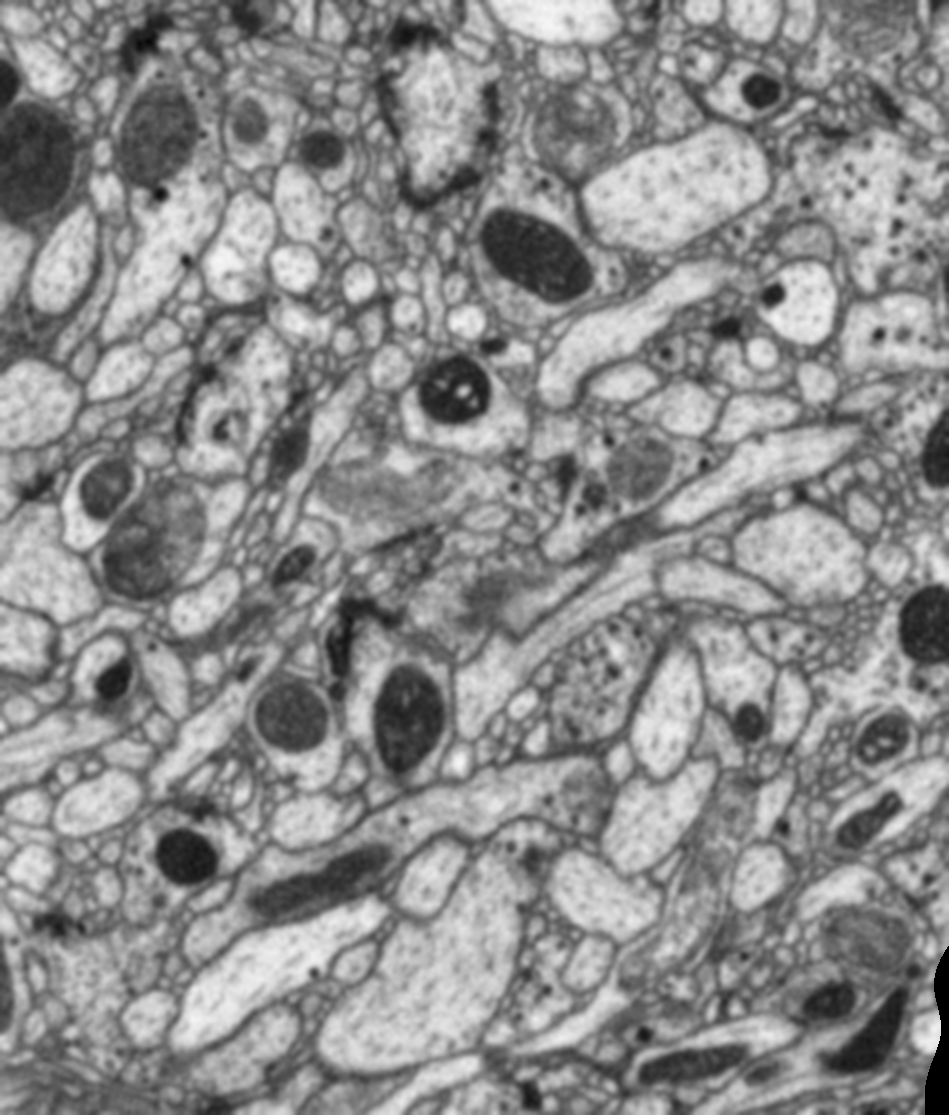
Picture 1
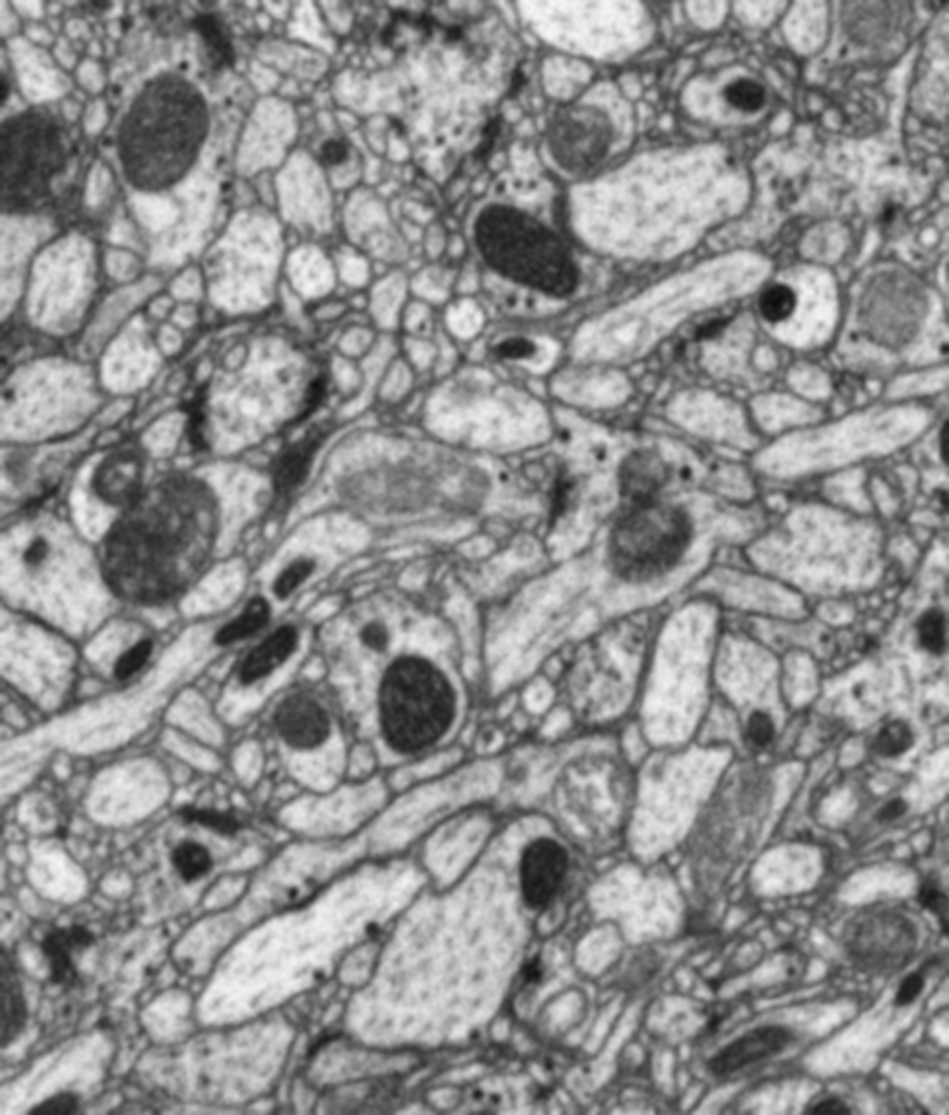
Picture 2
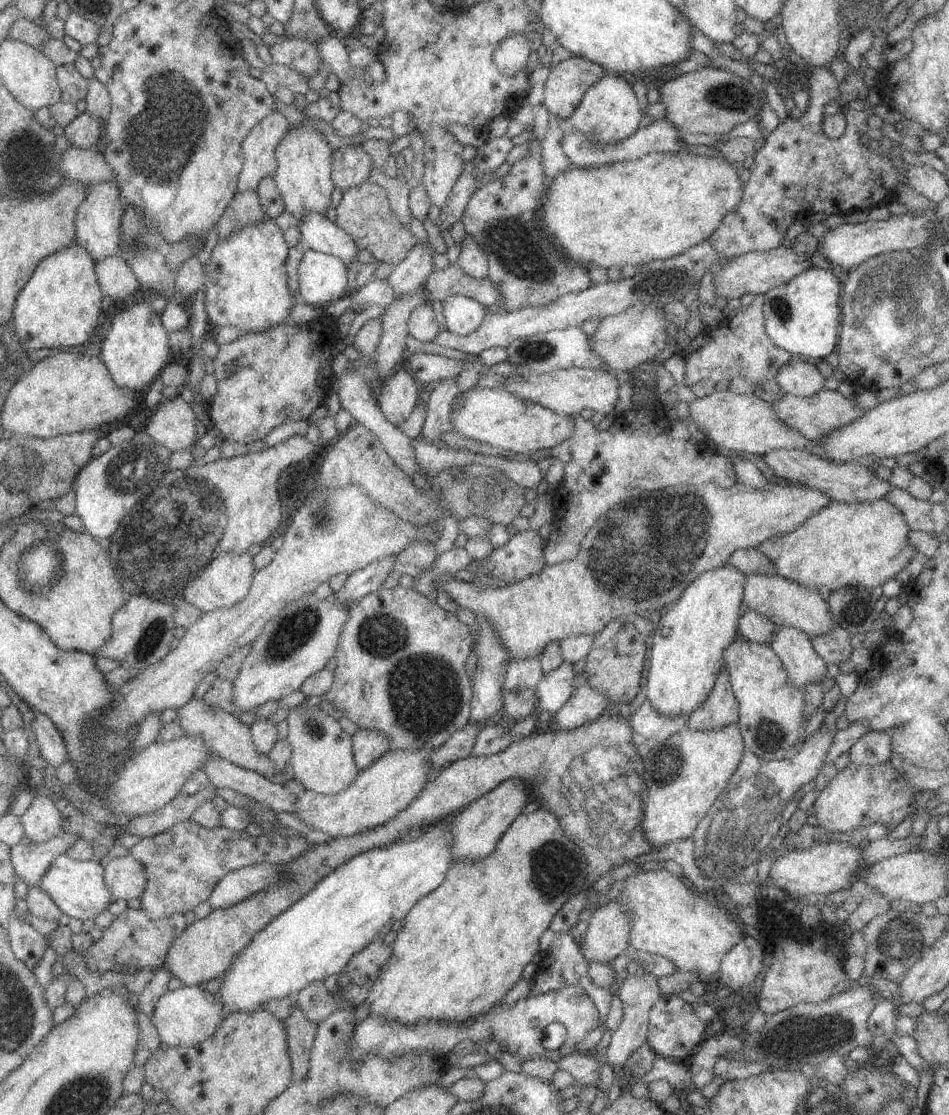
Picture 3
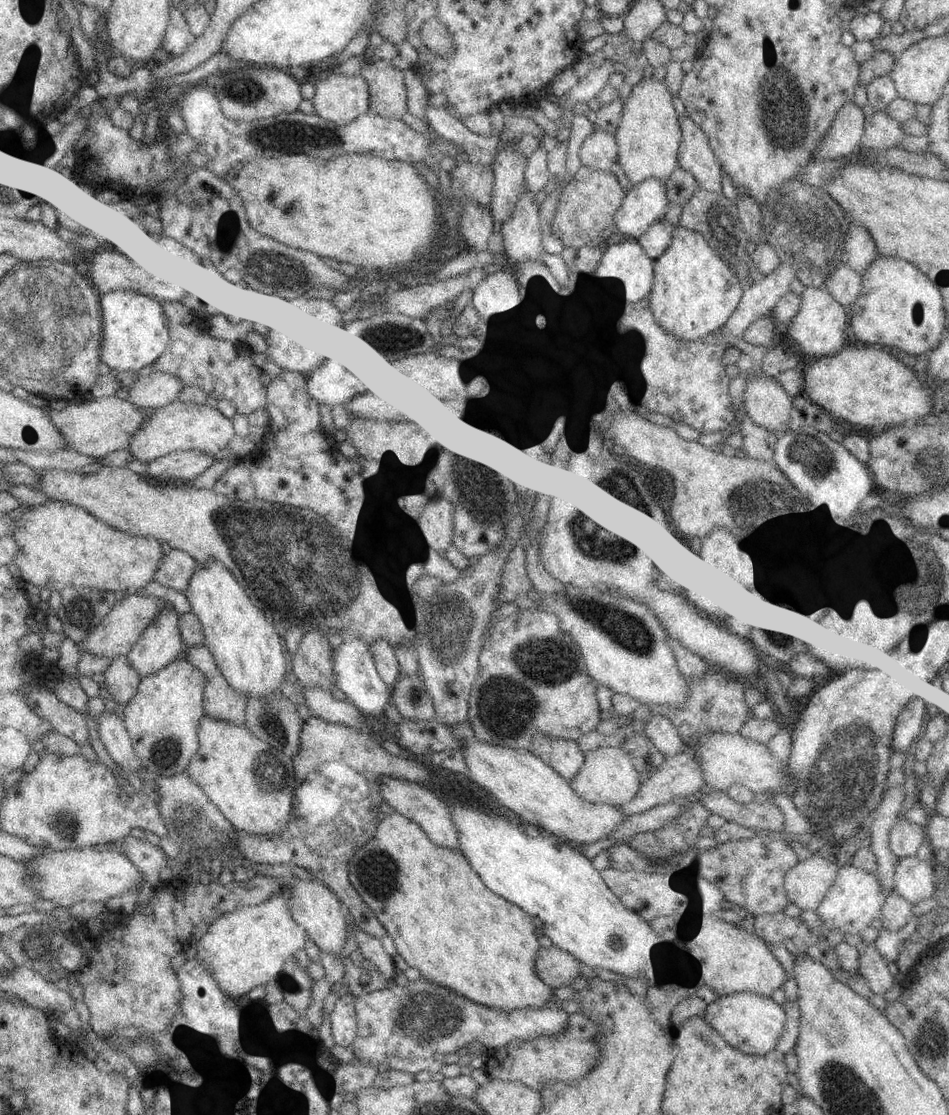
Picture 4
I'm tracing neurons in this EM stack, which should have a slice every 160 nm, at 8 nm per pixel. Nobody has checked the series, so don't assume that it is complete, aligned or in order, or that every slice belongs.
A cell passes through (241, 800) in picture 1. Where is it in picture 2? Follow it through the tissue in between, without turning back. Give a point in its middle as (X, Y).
(247, 759)

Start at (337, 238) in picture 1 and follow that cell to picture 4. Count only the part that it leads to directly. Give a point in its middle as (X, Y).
(647, 132)

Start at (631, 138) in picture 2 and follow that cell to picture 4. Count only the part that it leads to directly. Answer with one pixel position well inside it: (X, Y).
(342, 99)

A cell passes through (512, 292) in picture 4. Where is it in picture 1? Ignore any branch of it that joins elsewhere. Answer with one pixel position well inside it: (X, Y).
(470, 322)

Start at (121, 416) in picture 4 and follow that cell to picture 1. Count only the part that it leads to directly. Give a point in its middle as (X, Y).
(746, 414)

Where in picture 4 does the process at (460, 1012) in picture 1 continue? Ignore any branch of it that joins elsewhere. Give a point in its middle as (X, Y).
(443, 921)

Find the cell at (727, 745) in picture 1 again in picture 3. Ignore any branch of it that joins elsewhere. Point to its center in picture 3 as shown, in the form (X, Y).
(721, 709)

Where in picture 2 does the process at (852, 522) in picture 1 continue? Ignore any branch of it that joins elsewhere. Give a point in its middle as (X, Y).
(850, 488)

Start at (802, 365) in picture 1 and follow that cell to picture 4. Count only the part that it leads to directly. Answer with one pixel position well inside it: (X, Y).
(151, 392)

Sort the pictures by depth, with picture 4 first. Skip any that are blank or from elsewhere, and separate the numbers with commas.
4, 3, 2, 1

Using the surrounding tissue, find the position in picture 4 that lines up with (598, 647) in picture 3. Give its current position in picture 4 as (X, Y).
(342, 660)

